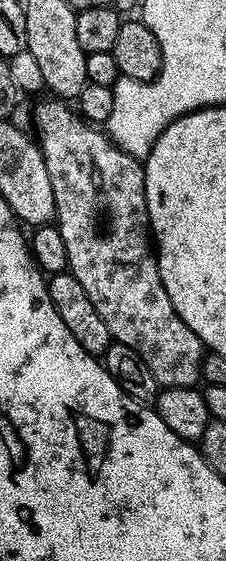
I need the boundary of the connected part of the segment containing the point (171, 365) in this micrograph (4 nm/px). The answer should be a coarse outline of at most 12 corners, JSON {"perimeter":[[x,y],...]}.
{"perimeter":[[55,97],[34,123],[68,270],[161,388],[197,386],[144,163]]}

